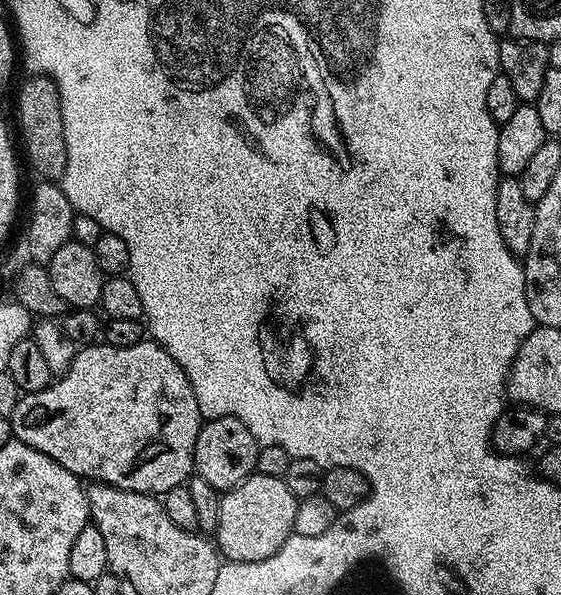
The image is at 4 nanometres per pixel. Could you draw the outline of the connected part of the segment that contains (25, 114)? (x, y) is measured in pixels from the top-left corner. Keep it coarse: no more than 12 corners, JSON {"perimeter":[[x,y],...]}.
{"perimeter":[[34,74],[17,95],[29,163],[45,181],[67,169],[53,80]]}

